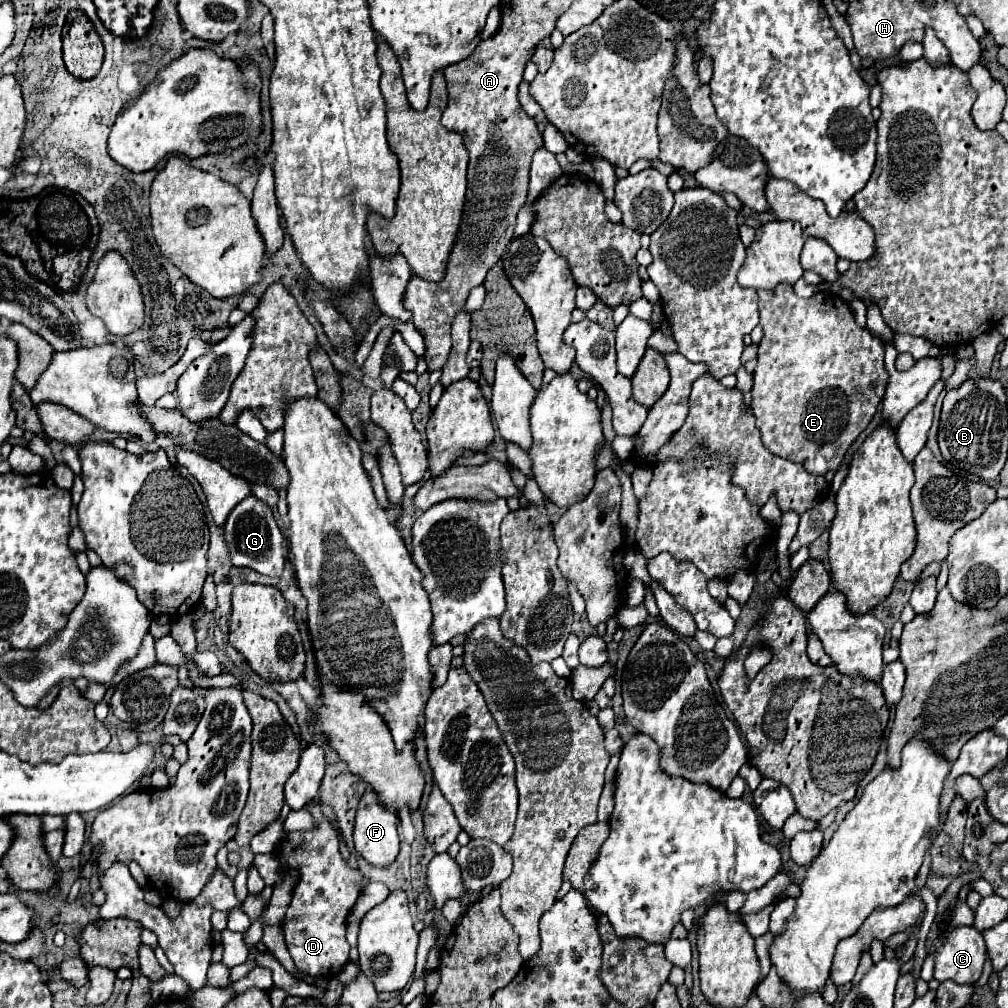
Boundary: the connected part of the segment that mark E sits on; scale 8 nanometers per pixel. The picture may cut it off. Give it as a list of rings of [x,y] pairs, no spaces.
[[[778,284],[772,290],[758,290],[758,300],[760,300],[760,326],[764,330],[764,336],[762,336],[762,342],[758,344],[758,366],[754,370],[754,386],[752,386],[752,412],[756,416],[756,426],[762,434],[762,442],[766,444],[766,448],[772,454],[786,458],[790,462],[802,464],[806,468],[806,472],[810,472],[810,474],[822,476],[830,470],[838,470],[848,446],[870,424],[870,420],[872,420],[872,416],[874,416],[874,412],[884,396],[886,382],[888,382],[888,372],[884,368],[884,344],[880,338],[872,336],[866,328],[860,328],[854,322],[850,306],[840,296],[836,296],[832,292],[816,292],[810,298],[798,298],[790,284]]]

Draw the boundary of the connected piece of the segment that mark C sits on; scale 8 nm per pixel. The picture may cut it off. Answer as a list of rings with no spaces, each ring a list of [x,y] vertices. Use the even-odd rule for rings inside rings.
[[[974,926],[946,930],[944,940],[936,940],[930,950],[936,950],[934,978],[938,982],[954,980],[959,985],[975,984],[982,976],[986,946],[982,934]]]

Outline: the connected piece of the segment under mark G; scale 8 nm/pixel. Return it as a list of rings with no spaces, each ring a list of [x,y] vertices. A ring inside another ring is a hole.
[[[248,496],[242,500],[226,518],[224,524],[224,540],[230,550],[230,562],[234,566],[246,566],[260,574],[268,576],[280,576],[284,570],[284,552],[282,552],[282,532],[276,526],[276,520],[270,512],[272,508],[266,506],[262,500]]]

